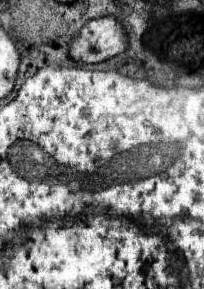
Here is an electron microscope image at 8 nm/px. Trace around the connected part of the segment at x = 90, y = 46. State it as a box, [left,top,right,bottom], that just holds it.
[68,16,126,64]

